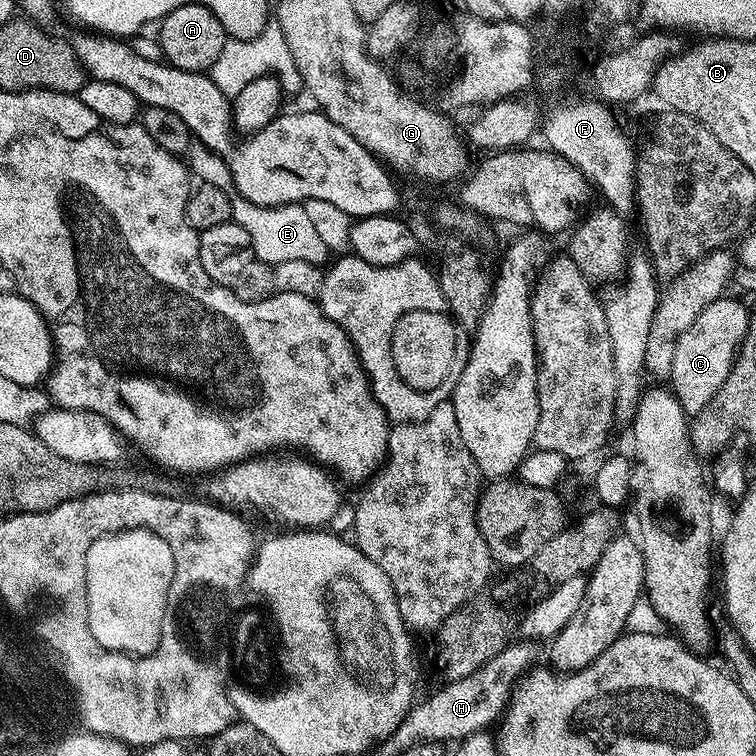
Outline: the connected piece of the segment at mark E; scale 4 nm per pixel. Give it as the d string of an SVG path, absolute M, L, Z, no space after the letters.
M192 142L188 145L186 153L186 167L193 177L201 184L218 186L220 190L231 194L229 198L232 207L231 219L246 234L250 234L250 242L255 259L275 266L289 260L298 259L316 265L323 265L323 260L330 256L326 243L322 242L320 235L314 230L313 223L309 221L306 210L299 203L290 204L273 203L271 206L255 204L247 200L242 193L236 191L236 183L232 181L232 172L228 169L228 161L205 144Z

